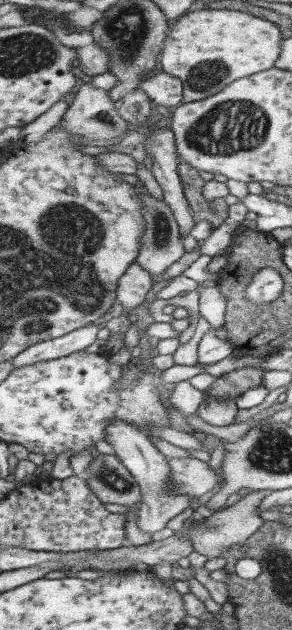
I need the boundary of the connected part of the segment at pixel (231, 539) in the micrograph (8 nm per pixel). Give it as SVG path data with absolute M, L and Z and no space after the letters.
M269 490L254 491L238 501L237 504L224 509L222 512L214 513L207 519L205 526L202 525L199 529L193 530L191 537L195 550L202 554L206 553L208 558L214 560L214 558L220 558L224 551L235 544L245 543L264 526L265 520L260 517L259 508L271 493L272 491Z

